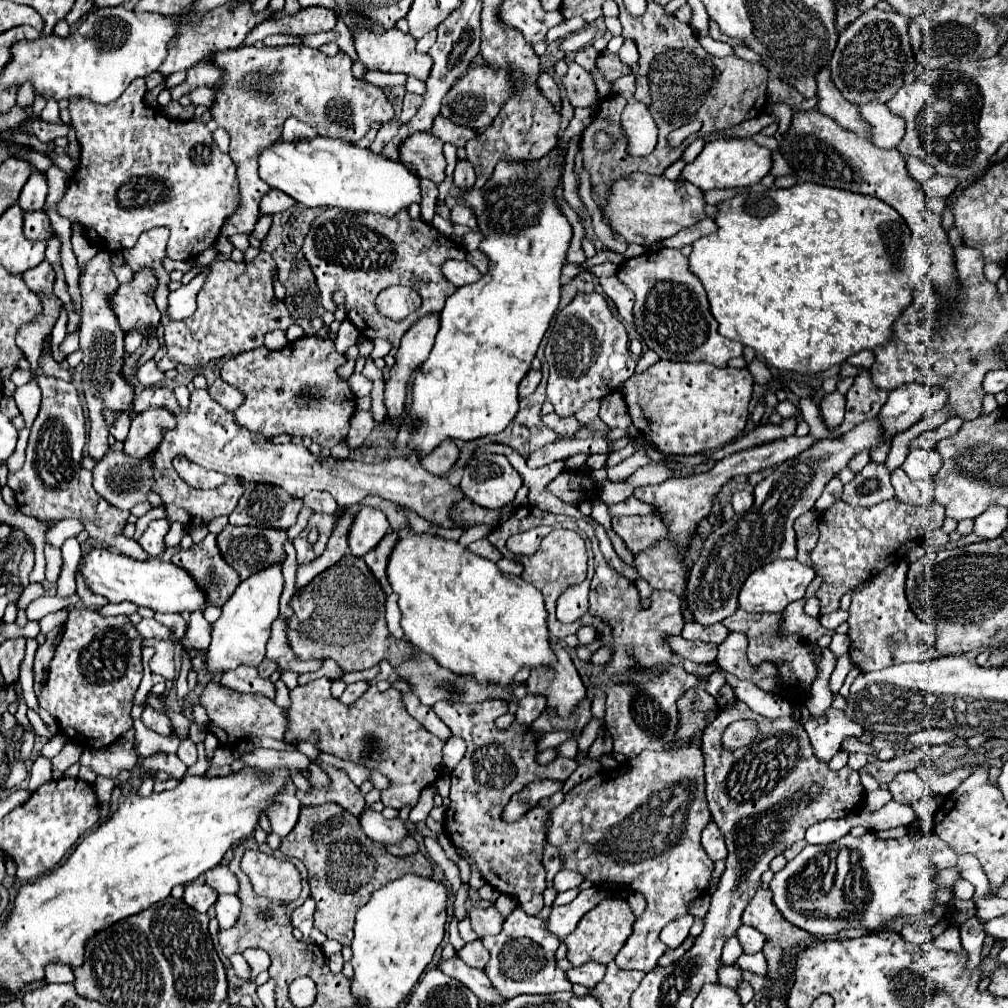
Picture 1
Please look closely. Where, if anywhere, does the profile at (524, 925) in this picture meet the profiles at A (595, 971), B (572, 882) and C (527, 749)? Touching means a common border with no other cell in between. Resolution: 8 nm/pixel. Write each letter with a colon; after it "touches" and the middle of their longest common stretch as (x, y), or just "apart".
A: touches (568, 978)
B: apart
C: touches (526, 912)

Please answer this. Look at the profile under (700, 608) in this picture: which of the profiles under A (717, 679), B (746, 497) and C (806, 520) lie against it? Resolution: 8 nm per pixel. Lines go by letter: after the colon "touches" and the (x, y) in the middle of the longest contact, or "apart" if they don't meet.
A: apart
B: touches (749, 507)
C: touches (794, 531)

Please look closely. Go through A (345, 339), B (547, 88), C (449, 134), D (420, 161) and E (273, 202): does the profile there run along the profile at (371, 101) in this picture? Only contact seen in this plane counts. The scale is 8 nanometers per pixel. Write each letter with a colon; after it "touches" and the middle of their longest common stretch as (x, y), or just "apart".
A: apart
B: apart
C: apart
D: apart
E: touches (261, 198)

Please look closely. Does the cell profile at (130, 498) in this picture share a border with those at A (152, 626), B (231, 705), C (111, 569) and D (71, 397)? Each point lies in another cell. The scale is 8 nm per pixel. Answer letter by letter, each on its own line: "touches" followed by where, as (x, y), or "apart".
A: apart
B: apart
C: apart
D: touches (102, 496)

